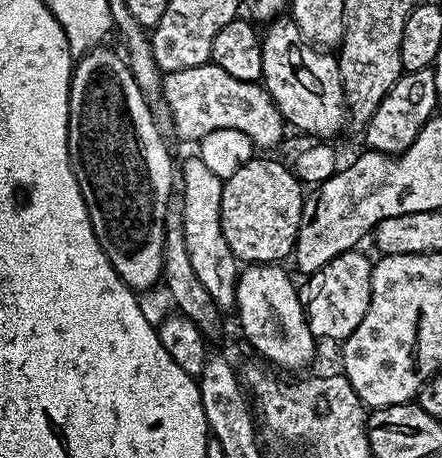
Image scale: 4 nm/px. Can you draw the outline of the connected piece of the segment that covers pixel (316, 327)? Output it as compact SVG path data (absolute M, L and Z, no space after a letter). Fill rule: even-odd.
M352 250L339 254L331 259L321 271L314 272L303 284L303 303L305 320L309 323L311 334L318 341L337 340L343 342L363 322L363 314L367 314L367 306L371 306L371 280L373 278L372 259Z

